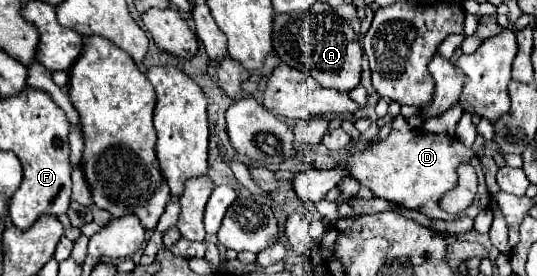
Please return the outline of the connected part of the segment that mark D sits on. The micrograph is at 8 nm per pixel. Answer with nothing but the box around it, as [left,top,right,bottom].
[346,115,490,221]

